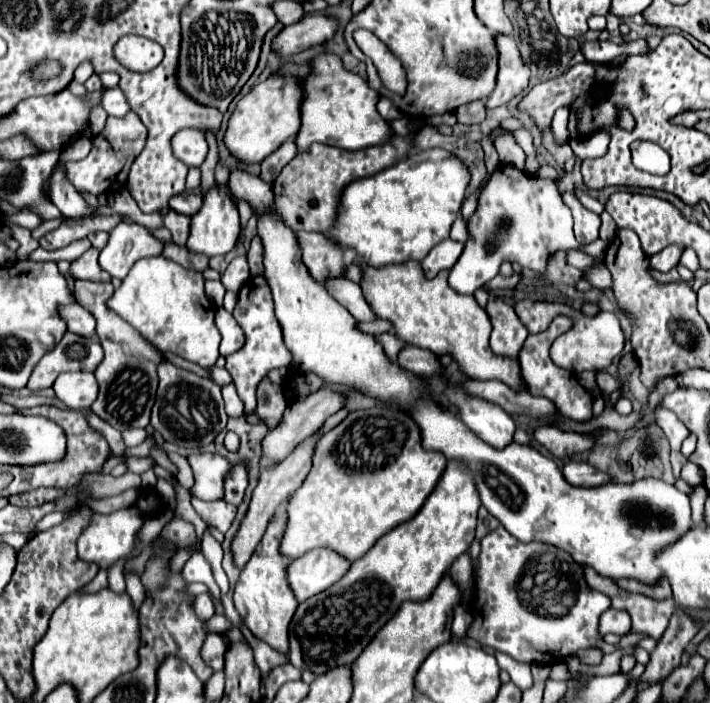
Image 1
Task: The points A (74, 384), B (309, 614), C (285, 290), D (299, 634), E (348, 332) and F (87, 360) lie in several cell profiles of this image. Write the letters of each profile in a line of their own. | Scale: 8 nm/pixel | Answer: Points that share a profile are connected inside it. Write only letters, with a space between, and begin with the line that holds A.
A
B D
C E
F

